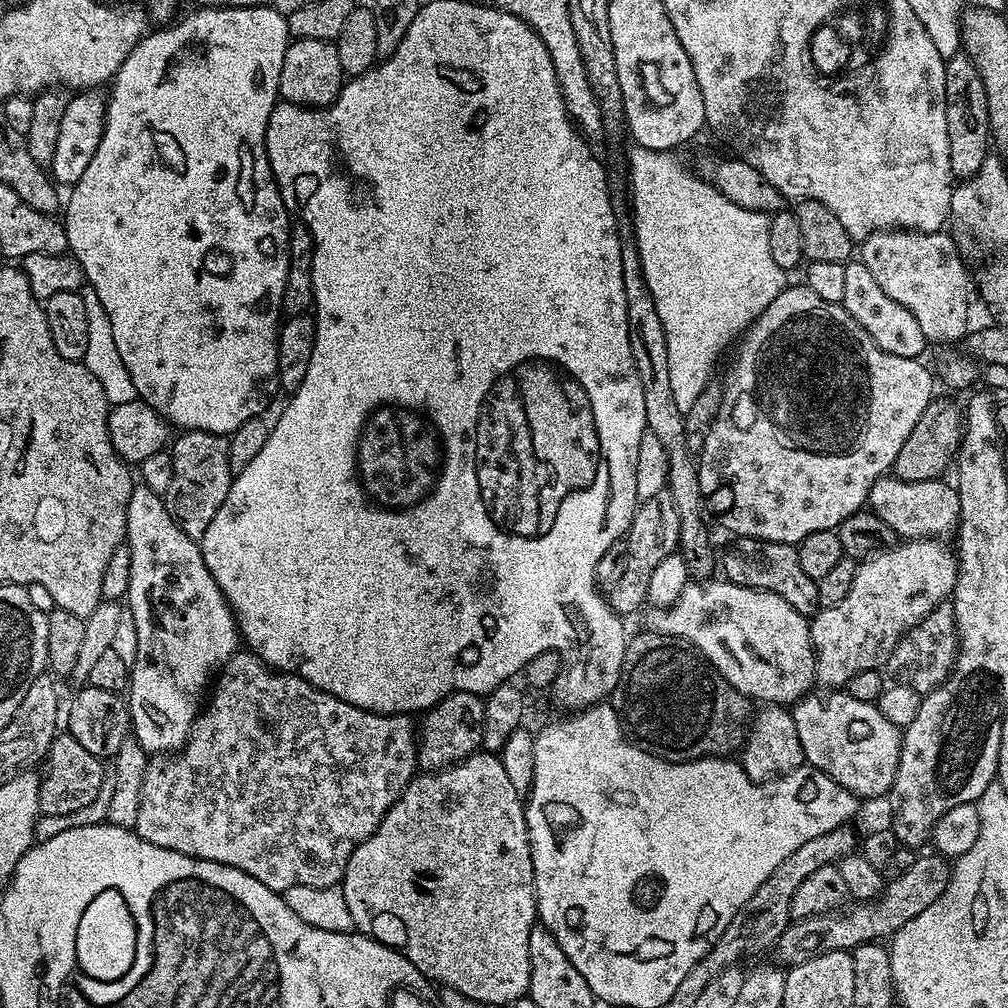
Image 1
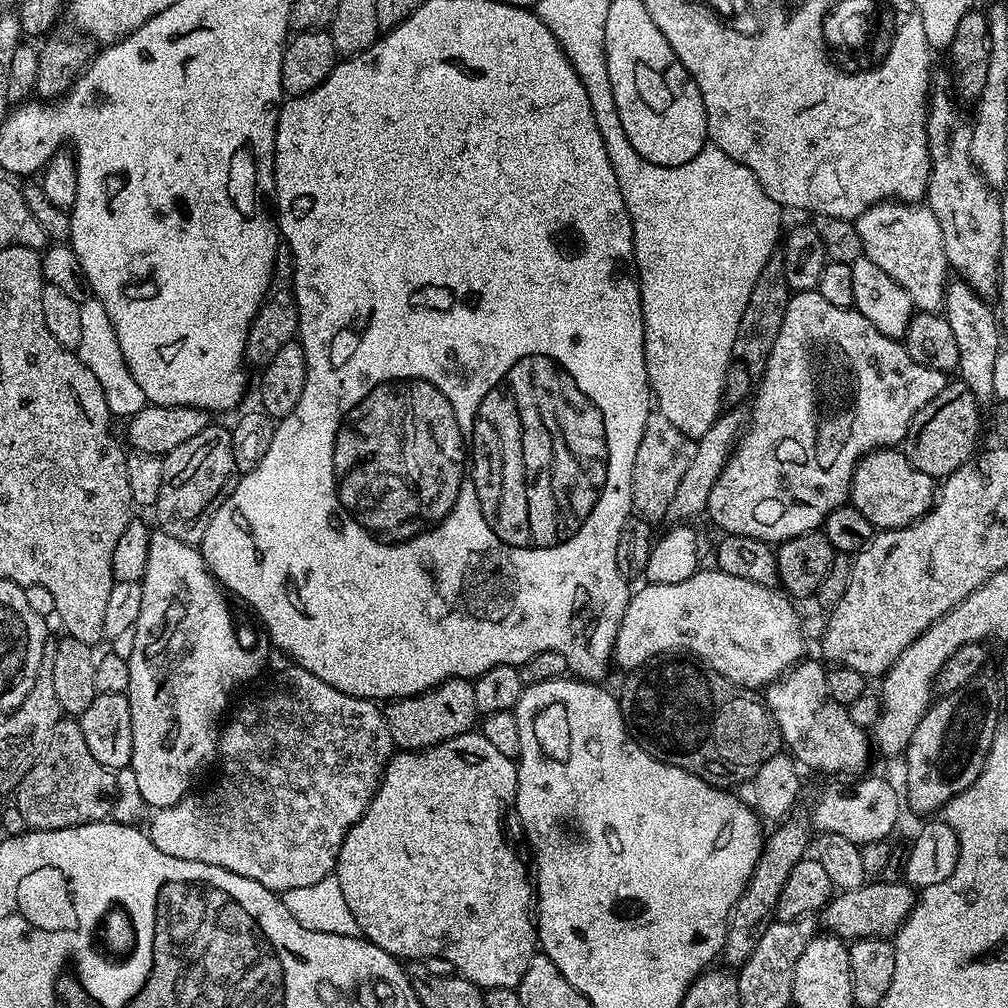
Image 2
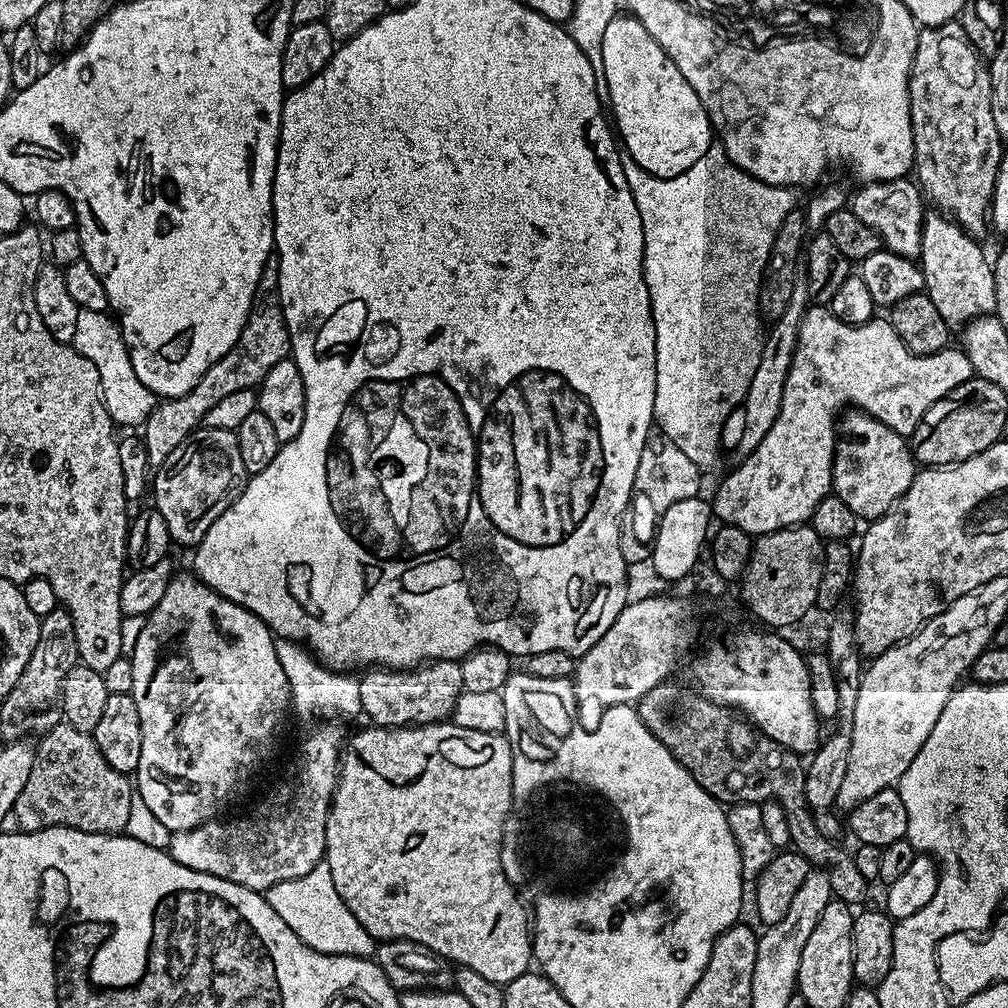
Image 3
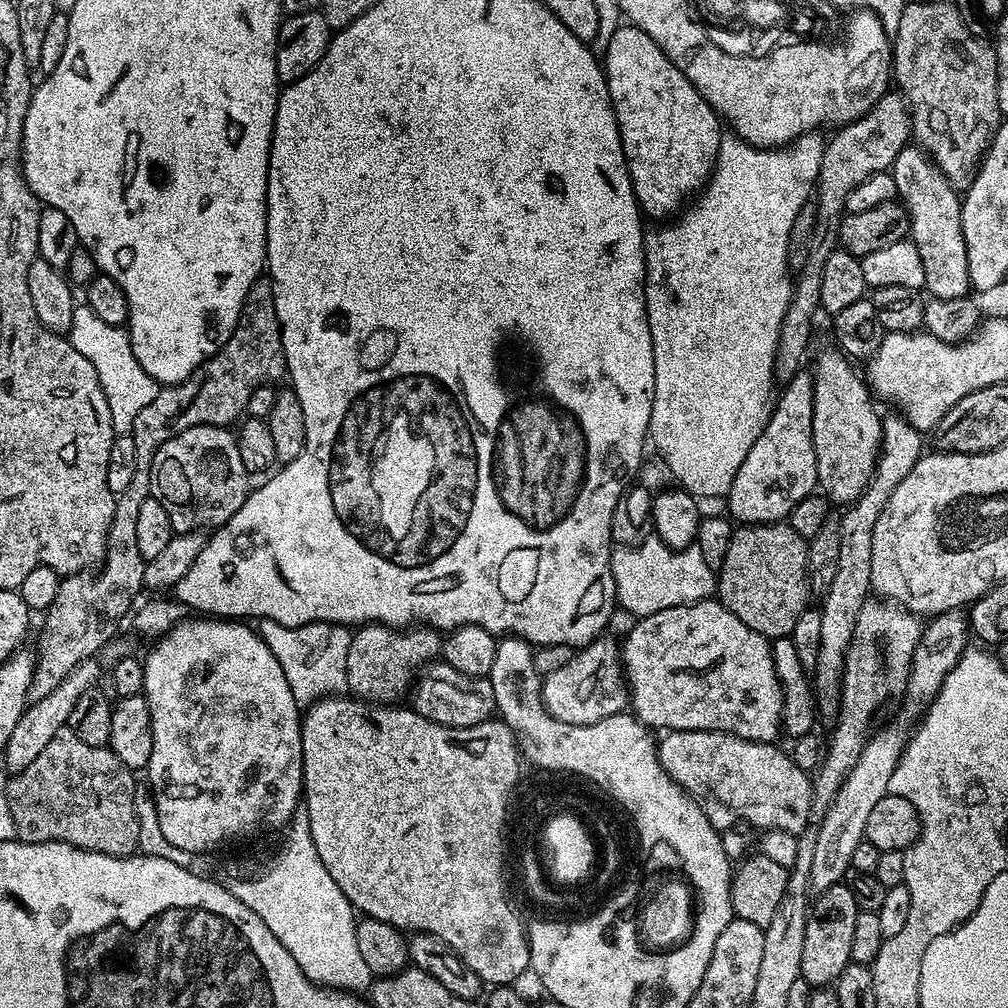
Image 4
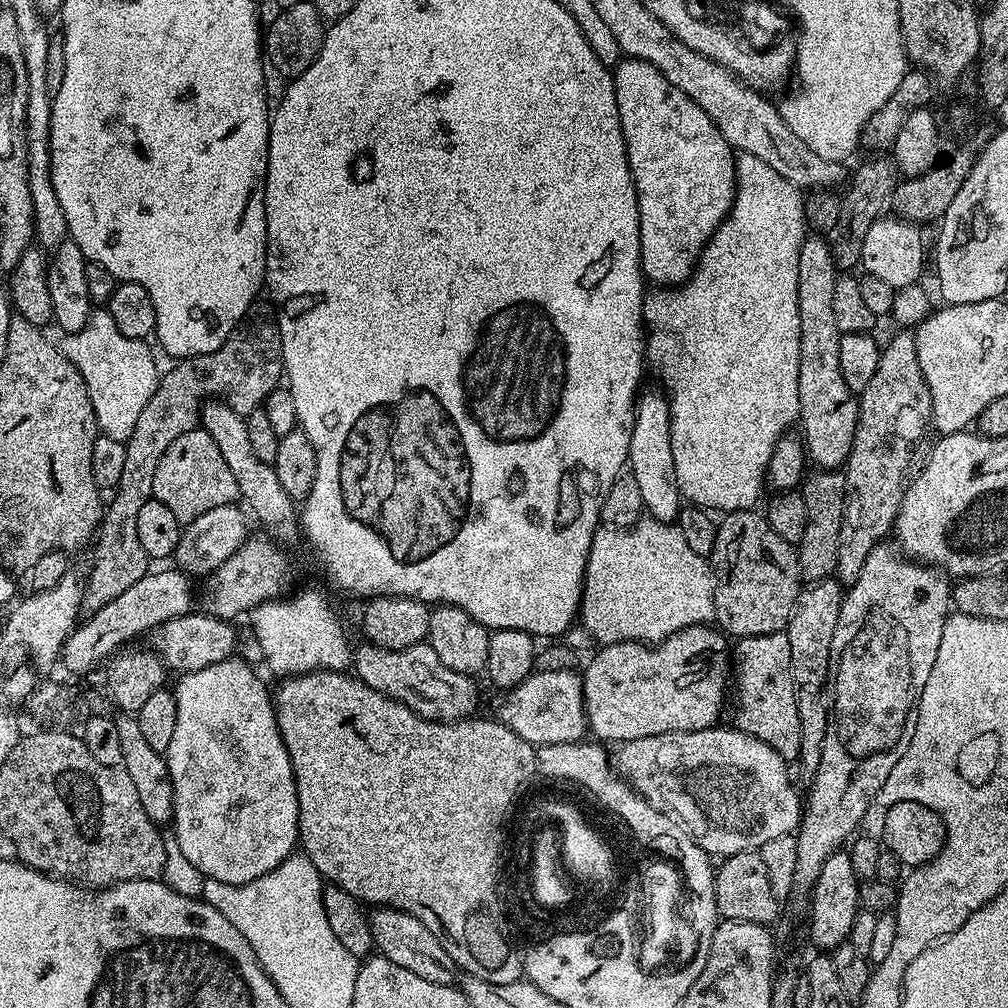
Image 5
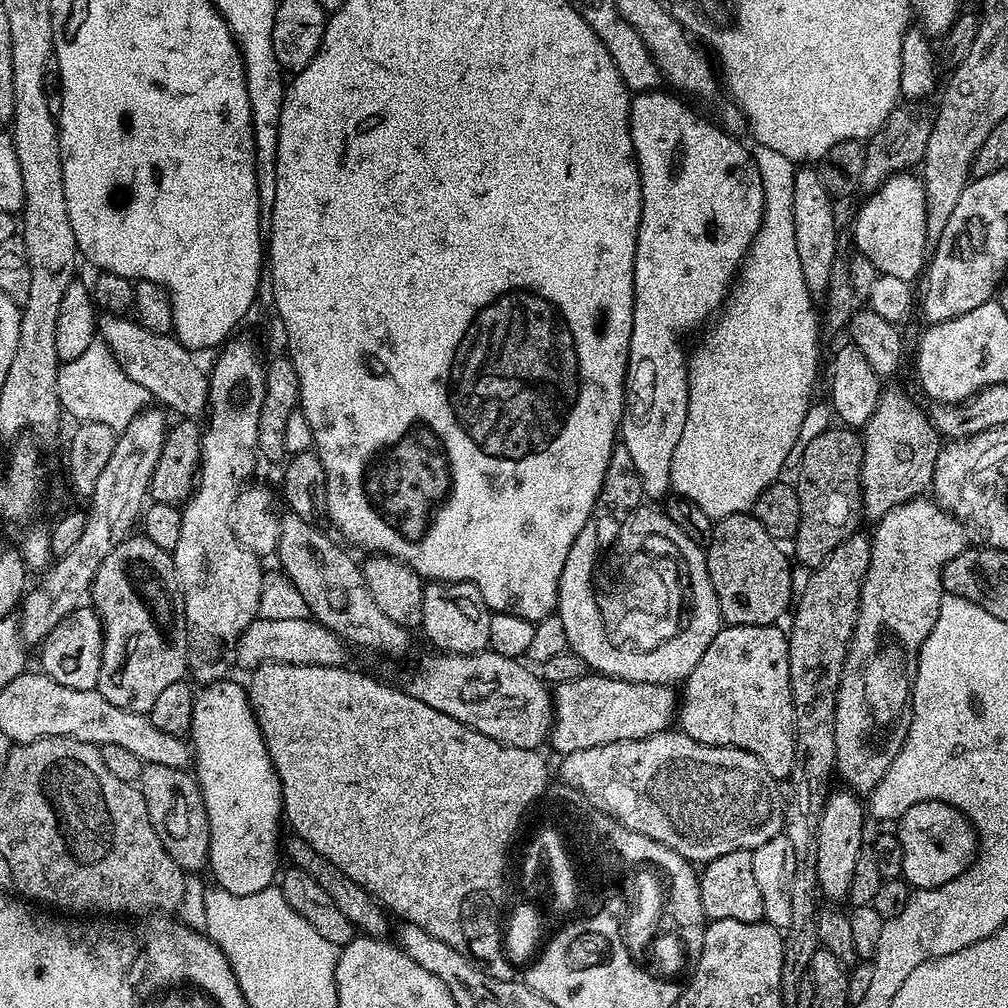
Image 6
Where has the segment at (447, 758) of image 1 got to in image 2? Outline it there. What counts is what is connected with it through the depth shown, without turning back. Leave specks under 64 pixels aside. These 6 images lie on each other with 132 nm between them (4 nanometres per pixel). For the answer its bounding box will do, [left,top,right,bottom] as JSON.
[383,676,478,752]

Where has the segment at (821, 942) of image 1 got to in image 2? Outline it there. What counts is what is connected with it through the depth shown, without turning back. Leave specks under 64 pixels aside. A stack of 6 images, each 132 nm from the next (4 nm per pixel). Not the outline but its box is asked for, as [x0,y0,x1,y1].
[822,882,914,942]

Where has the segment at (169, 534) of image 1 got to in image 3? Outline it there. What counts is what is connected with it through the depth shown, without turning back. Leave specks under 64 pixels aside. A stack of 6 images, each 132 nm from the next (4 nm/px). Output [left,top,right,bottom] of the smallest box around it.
[130,575,292,834]

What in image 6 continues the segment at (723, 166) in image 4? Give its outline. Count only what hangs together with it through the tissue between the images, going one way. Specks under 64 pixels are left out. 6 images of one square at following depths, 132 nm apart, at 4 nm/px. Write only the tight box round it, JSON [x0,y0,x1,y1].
[670,144,818,522]

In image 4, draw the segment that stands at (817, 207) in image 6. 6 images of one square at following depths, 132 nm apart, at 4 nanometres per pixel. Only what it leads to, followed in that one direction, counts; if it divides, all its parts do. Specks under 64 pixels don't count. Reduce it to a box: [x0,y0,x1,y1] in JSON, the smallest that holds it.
[810,346,882,506]

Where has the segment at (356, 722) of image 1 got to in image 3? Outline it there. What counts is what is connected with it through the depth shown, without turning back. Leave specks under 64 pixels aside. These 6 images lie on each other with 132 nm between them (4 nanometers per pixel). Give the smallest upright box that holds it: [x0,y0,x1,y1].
[170,724,346,893]

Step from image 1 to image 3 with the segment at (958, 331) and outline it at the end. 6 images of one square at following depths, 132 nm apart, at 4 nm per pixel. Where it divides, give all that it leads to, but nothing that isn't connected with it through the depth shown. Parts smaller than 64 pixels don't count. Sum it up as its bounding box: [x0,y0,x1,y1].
[850,178,926,257]

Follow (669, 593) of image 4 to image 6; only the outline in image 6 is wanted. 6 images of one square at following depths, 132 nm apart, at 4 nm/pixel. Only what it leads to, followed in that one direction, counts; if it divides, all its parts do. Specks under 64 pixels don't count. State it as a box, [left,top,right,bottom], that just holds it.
[556,506,723,685]

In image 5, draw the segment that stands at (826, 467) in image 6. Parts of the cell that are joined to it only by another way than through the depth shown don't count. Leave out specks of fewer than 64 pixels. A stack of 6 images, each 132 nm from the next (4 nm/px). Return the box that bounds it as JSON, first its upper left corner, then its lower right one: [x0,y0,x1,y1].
[796,470,846,584]

